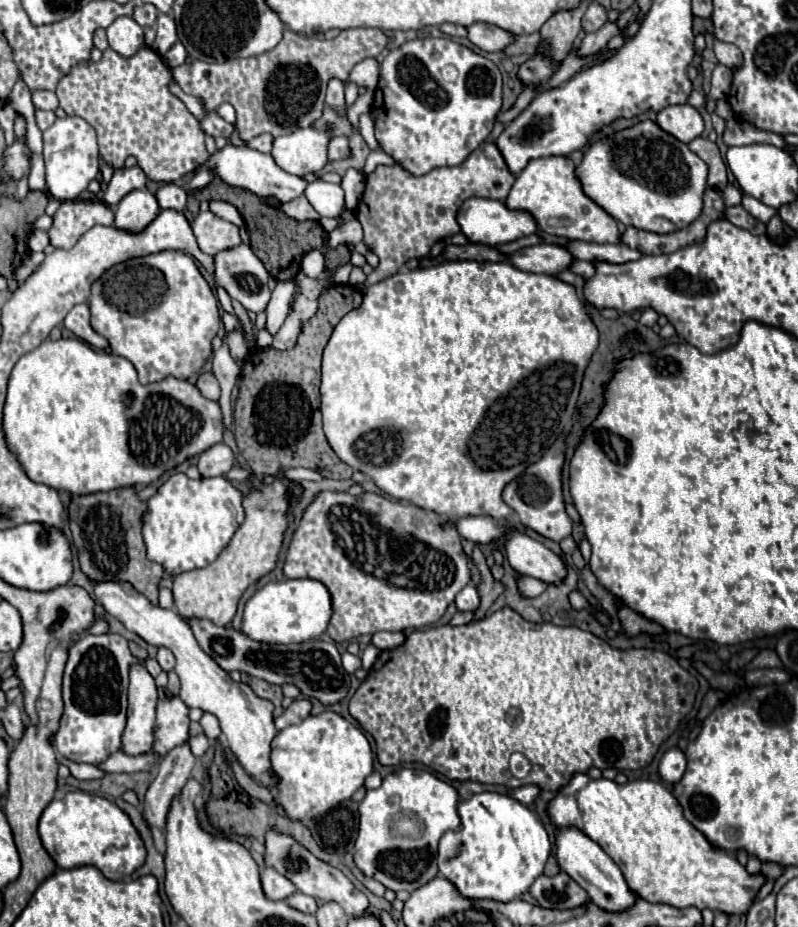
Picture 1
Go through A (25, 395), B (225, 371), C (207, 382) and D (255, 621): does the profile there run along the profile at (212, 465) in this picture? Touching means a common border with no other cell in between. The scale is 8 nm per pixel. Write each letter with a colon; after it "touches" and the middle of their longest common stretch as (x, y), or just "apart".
A: touches (211, 446)
B: apart
C: apart
D: apart

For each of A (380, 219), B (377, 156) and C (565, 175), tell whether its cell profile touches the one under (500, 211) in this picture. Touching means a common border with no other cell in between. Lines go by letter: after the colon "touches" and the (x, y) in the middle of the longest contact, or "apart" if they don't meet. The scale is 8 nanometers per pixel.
A: touches (470, 198)
B: apart
C: touches (521, 210)

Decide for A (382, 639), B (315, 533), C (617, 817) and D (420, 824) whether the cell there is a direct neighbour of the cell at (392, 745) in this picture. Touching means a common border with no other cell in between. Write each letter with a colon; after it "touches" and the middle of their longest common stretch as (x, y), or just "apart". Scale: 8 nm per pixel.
A: touches (396, 646)
B: touches (421, 628)
C: touches (569, 778)
D: touches (426, 768)

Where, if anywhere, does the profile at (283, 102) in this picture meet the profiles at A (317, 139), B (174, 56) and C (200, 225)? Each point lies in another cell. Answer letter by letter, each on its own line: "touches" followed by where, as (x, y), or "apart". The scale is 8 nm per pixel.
A: touches (293, 131)
B: touches (180, 64)
C: apart

